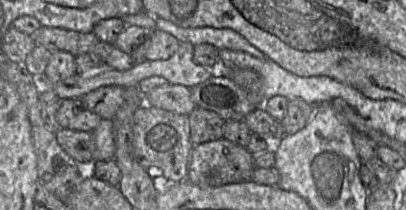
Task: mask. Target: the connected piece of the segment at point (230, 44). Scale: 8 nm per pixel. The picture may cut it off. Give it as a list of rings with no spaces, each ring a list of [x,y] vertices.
[[[155,17],[156,28],[167,32],[180,42],[188,42],[193,46],[208,43],[218,49],[242,51],[259,59],[267,59],[267,56],[250,44],[242,35],[229,28],[183,28],[160,17]]]

